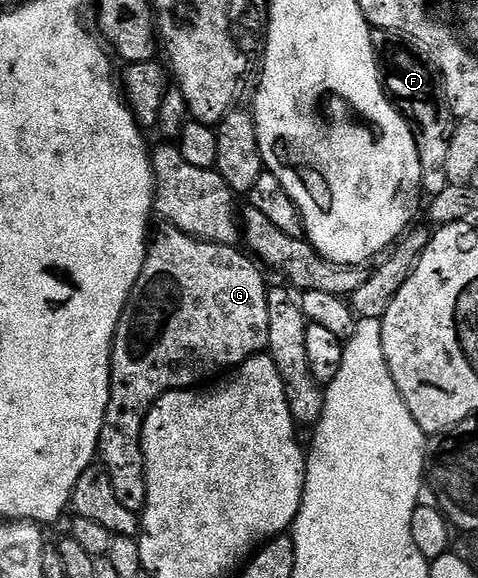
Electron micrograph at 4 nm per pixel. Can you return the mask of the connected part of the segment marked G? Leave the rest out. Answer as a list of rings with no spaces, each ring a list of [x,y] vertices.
[[[164,224],[161,227],[157,234],[155,231],[151,235],[144,267],[118,320],[112,341],[110,404],[106,404],[98,451],[99,461],[106,472],[110,472],[119,502],[135,514],[140,514],[146,504],[148,489],[142,435],[144,421],[152,406],[172,390],[199,387],[207,378],[223,370],[231,371],[255,354],[265,353],[270,340],[270,308],[266,308],[270,286],[264,283],[265,271],[236,246],[220,246],[217,242],[195,238],[177,226]]]

